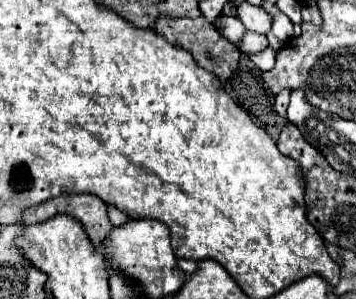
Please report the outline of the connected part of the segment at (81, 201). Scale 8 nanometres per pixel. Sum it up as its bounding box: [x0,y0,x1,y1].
[22,194,112,246]

